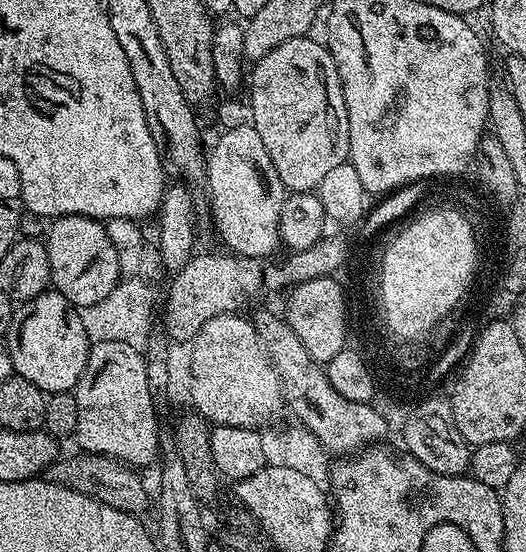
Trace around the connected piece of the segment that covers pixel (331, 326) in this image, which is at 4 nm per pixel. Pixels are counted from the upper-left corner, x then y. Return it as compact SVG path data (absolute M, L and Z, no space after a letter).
M319 277L296 284L288 292L288 294L290 293L289 300L285 303L285 311L283 310L285 322L295 333L295 337L299 337L299 341L303 341L303 349L307 349L307 353L311 353L315 362L322 365L327 365L331 361L331 357L335 357L335 353L346 350L347 347L347 343L345 343L347 291L346 288L344 291L336 283L337 281L333 277Z

